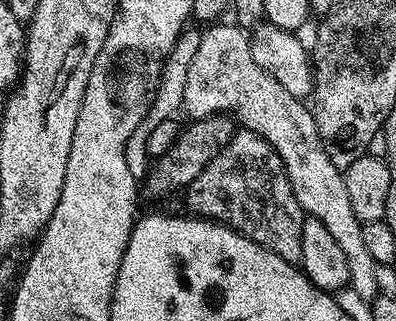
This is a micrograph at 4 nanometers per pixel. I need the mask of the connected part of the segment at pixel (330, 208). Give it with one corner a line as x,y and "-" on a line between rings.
237,23
213,25
209,30
206,28
201,37
199,51
187,72
184,112
189,112
188,116
193,119
224,113
240,128
250,129
271,146
275,155
283,159
291,191
295,191
295,199
299,199
302,214
319,219
339,242
350,271
348,288
372,302
378,296
379,282
375,280
378,263
371,259
371,251
367,251
367,243
363,243
363,223
351,207
344,172
331,163
319,139
312,108
275,83
275,79
255,63
250,34

